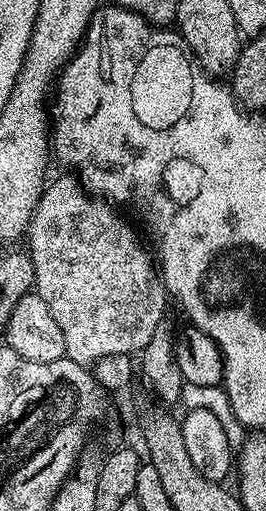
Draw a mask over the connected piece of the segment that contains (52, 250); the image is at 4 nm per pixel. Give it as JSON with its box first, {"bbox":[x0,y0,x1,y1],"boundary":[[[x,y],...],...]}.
{"bbox":[28,177,168,364],"boundary":[[[66,177],[70,178],[58,178],[55,182],[53,179],[46,189],[42,191],[42,195],[36,204],[34,215],[30,221],[28,231],[30,246],[28,245],[28,253],[34,268],[34,290],[42,297],[44,304],[48,304],[48,308],[52,311],[52,317],[56,320],[56,324],[60,324],[60,332],[64,332],[66,357],[72,359],[73,362],[94,364],[97,363],[99,358],[103,358],[104,356],[116,356],[117,354],[137,355],[146,347],[148,340],[152,340],[152,332],[156,332],[158,325],[164,321],[165,314],[162,313],[166,310],[166,302],[168,303],[166,285],[162,282],[161,273],[155,259],[152,257],[151,251],[149,254],[142,247],[142,242],[138,239],[137,232],[118,215],[121,213],[111,203],[87,192],[77,177]]]}

